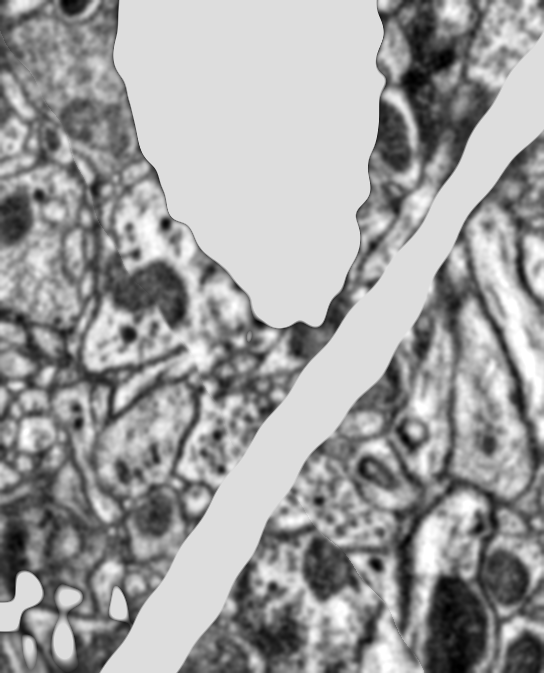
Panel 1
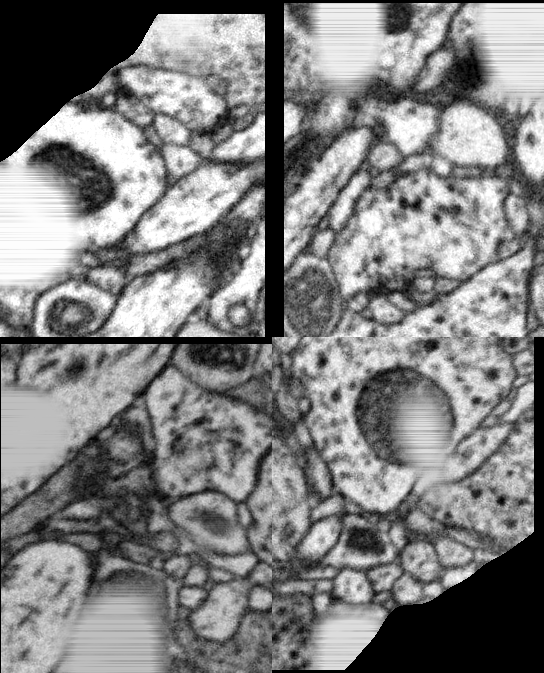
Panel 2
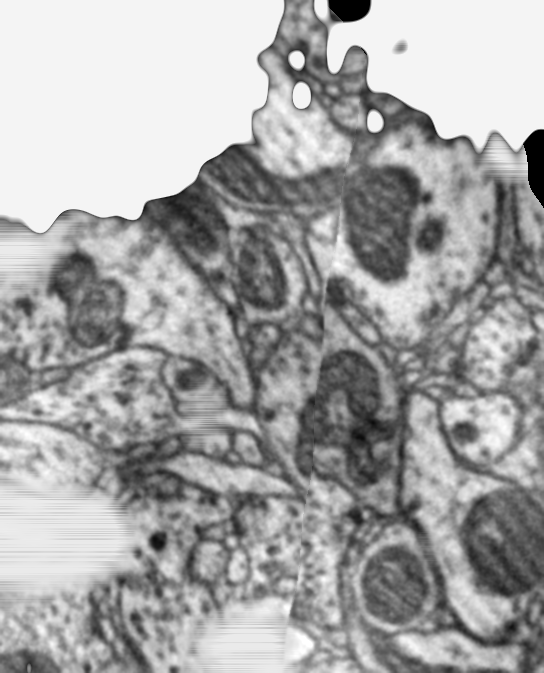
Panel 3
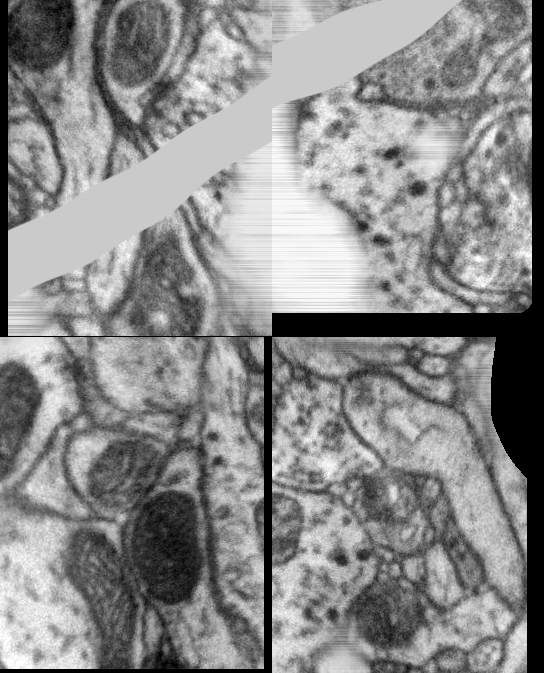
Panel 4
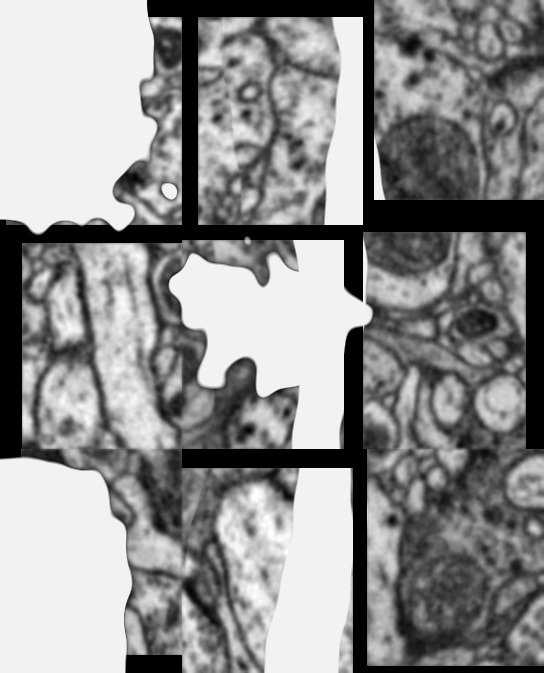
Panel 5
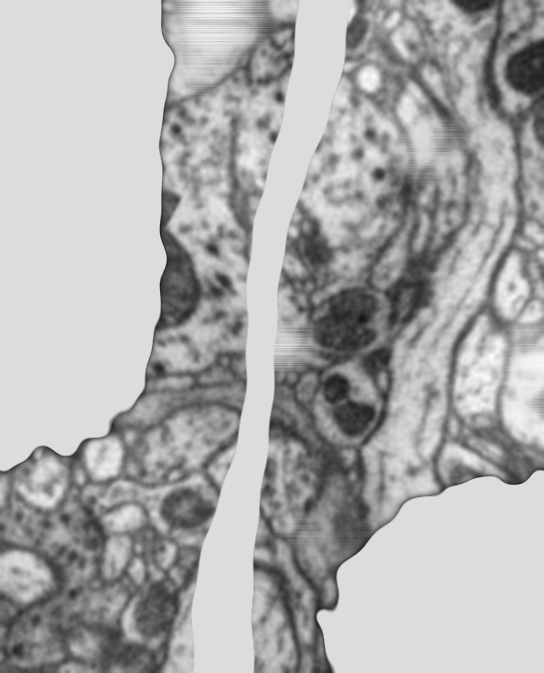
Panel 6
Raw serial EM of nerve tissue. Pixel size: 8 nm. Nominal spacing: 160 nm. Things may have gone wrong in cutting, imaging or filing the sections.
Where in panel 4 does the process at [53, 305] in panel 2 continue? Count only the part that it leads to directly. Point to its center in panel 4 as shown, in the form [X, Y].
[112, 467]

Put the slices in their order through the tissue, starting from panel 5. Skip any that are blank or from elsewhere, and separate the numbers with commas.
5, 6, 2, 1, 4, 3

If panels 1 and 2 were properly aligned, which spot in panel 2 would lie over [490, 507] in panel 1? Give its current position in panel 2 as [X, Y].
[148, 290]

